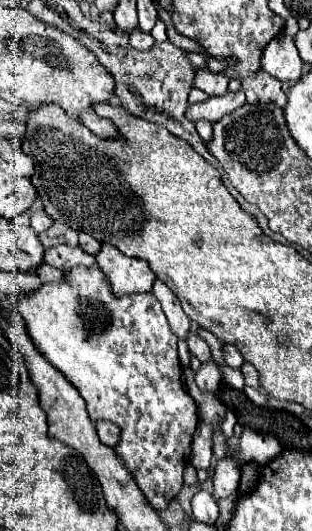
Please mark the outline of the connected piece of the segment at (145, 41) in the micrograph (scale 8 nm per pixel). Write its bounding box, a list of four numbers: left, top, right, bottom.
[129,28,155,52]

